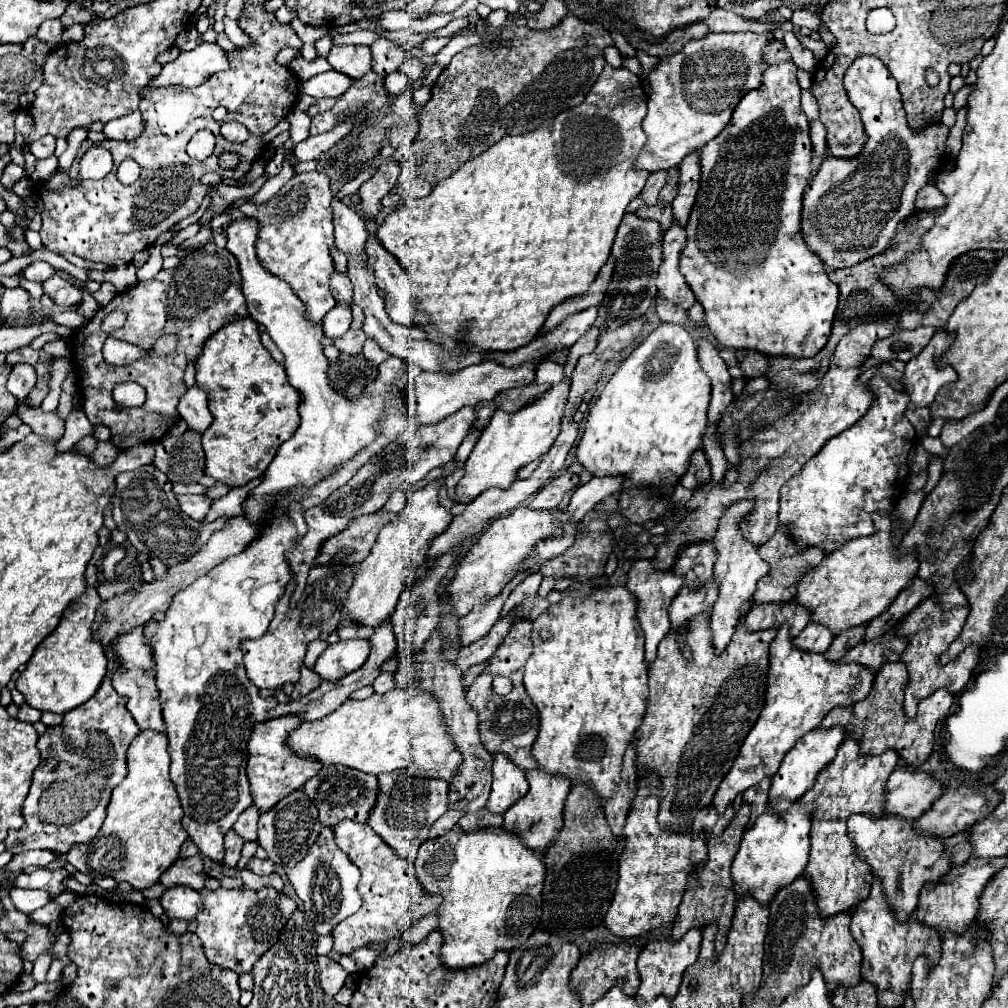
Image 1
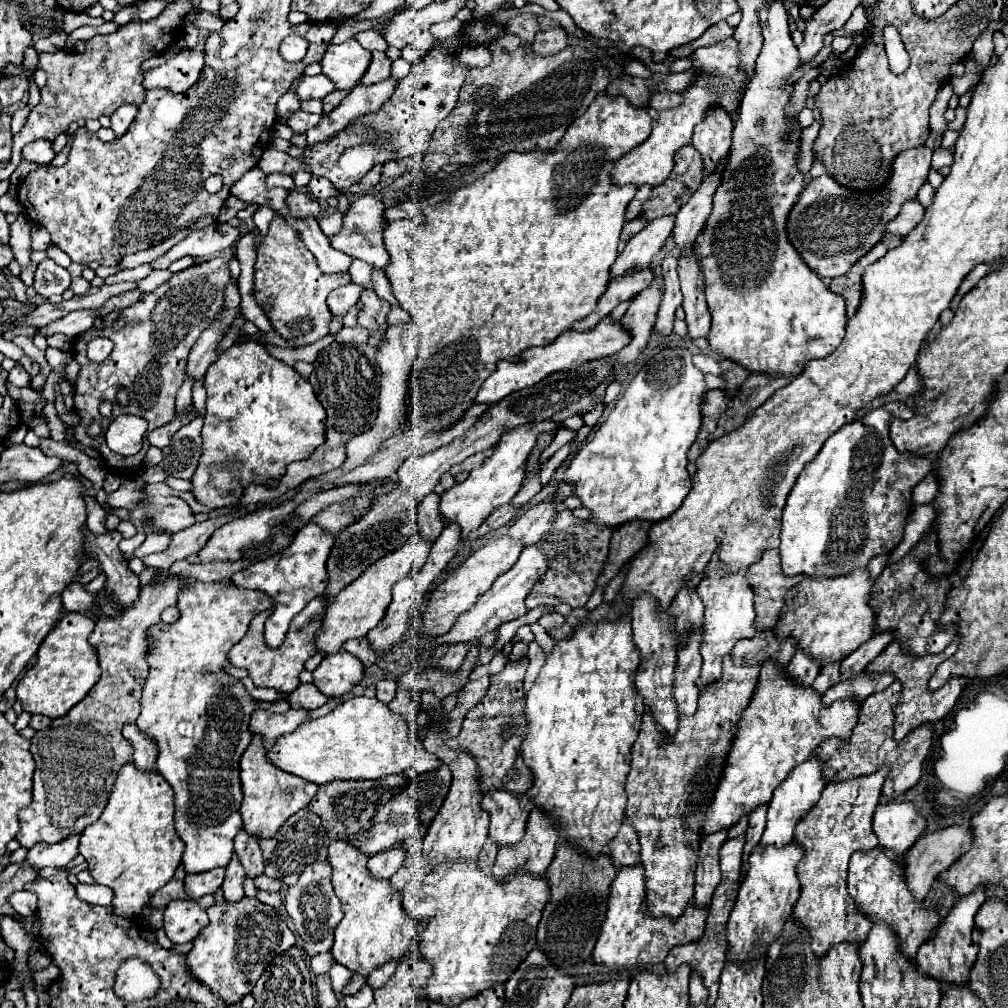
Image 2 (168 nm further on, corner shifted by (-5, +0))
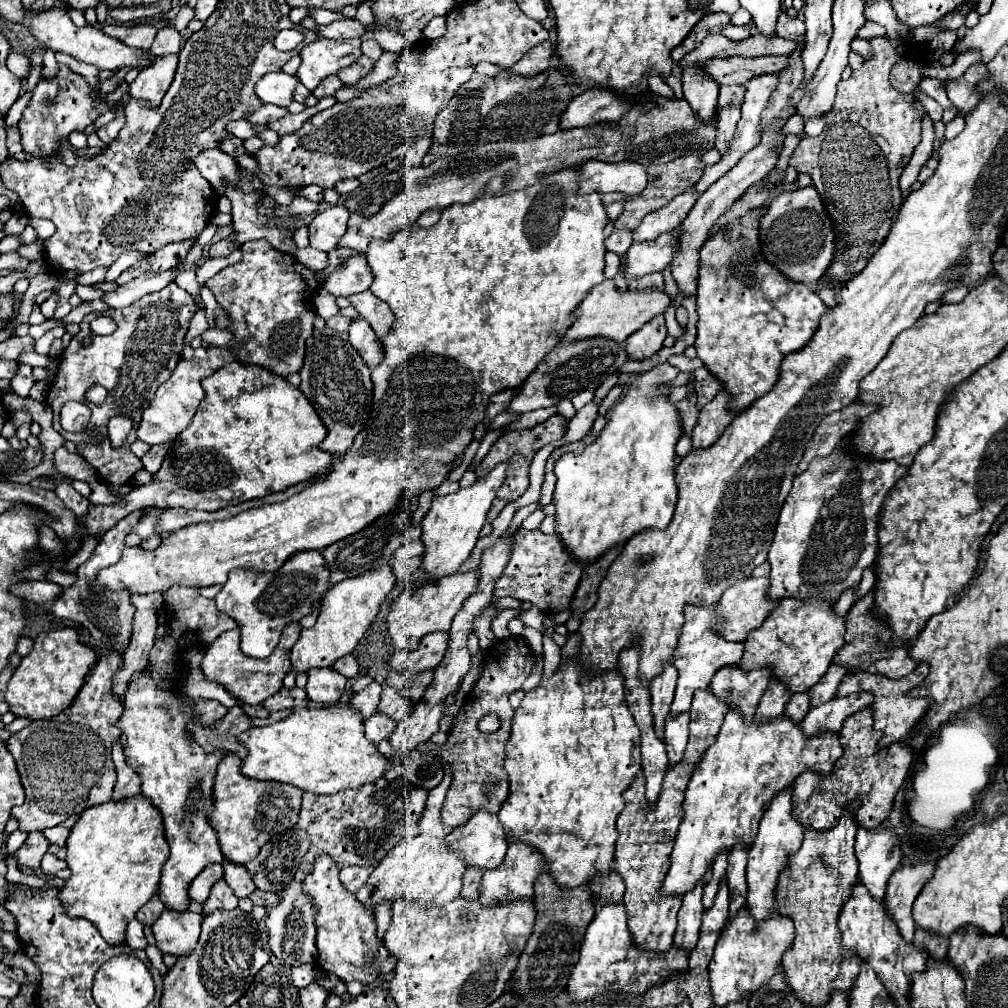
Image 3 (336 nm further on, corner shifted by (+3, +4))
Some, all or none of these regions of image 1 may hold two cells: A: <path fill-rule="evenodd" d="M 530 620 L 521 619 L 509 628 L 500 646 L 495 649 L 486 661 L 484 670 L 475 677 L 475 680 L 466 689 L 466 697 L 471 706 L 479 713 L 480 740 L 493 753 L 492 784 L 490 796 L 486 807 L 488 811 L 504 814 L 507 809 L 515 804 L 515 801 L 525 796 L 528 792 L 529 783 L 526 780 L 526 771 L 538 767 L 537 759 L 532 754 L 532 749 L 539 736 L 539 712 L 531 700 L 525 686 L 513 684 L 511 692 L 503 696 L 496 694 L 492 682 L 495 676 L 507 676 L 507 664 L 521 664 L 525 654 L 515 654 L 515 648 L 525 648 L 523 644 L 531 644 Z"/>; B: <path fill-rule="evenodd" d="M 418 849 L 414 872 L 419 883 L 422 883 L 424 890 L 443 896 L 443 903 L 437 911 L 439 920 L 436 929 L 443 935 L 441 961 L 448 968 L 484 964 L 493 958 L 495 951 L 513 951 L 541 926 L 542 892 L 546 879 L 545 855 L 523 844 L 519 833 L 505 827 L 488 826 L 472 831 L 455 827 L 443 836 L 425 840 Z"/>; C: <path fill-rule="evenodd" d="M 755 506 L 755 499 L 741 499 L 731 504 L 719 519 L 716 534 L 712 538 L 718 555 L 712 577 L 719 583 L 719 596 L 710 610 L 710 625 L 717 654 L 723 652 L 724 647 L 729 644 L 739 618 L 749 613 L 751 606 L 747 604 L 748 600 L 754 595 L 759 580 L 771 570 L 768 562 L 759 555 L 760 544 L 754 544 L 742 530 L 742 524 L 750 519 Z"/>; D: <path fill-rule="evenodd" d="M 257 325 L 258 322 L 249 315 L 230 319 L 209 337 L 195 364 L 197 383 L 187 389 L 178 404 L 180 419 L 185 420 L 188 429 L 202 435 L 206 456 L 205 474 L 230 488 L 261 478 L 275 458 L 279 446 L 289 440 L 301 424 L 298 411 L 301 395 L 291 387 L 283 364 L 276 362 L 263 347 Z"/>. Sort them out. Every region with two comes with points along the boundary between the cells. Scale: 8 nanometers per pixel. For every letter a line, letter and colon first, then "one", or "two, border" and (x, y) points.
A: two, border (493, 755), (496, 752), (505, 752), (525, 771)
B: one
C: one
D: two, border (195, 385), (198, 385), (204, 391), (208, 412), (211, 415), (211, 423), (202, 435)

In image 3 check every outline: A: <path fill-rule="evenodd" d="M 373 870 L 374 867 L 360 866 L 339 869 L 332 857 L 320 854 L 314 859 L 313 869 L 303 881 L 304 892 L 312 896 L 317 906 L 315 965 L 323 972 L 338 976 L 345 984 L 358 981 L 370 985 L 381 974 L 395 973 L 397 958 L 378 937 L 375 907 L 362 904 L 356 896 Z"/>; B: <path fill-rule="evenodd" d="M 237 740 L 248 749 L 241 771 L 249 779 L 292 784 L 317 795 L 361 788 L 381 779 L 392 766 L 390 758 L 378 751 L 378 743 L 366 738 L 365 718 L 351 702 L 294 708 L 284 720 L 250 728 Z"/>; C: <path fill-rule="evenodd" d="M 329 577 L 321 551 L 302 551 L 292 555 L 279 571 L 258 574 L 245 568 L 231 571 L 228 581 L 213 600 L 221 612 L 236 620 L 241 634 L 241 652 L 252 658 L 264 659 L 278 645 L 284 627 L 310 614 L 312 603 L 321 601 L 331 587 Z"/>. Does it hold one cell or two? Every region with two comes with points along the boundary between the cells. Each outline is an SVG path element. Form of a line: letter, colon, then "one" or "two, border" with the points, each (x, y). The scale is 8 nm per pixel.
A: two, border (340, 869), (338, 873), (340, 882), (348, 890), (355, 893)
B: one
C: one

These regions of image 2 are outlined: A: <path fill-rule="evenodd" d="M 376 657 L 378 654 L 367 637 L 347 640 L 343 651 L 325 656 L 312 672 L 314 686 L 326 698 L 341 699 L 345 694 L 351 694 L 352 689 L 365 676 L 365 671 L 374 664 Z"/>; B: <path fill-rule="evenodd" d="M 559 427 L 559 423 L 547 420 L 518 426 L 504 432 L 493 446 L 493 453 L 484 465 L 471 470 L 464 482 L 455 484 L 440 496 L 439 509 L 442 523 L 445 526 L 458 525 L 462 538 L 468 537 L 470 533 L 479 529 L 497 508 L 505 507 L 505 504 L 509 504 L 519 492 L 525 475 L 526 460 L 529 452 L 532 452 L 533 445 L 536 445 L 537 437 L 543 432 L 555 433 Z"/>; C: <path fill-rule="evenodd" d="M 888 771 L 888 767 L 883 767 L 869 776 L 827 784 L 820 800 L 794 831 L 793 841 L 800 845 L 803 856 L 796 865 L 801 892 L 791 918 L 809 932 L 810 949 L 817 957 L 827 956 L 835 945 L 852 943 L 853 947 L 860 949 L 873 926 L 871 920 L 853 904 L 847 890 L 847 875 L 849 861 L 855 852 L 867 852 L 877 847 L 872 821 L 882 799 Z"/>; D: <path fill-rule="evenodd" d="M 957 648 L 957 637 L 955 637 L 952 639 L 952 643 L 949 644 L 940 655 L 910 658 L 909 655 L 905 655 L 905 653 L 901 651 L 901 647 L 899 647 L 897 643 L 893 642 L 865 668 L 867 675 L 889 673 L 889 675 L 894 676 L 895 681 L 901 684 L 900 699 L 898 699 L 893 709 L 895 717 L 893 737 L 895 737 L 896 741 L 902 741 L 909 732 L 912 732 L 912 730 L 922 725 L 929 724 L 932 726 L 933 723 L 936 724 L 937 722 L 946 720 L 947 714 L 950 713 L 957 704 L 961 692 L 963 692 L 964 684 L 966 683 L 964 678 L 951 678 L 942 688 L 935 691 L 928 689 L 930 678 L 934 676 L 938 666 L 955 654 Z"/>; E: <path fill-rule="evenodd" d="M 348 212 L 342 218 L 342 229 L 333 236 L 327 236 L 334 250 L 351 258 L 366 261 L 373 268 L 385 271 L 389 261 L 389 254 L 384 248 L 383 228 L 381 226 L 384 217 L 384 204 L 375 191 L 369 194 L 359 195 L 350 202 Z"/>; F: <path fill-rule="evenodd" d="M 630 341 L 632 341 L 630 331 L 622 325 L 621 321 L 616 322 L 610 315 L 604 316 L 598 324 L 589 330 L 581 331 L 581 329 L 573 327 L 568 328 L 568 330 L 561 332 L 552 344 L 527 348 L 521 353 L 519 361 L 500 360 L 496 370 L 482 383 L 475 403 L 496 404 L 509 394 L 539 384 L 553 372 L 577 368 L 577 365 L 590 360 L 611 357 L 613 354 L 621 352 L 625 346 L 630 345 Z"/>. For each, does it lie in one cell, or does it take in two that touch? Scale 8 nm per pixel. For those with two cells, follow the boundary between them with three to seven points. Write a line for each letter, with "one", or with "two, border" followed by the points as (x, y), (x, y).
A: two, border (343, 651), (351, 653), (365, 670)
B: one
C: one
D: one
E: one
F: one

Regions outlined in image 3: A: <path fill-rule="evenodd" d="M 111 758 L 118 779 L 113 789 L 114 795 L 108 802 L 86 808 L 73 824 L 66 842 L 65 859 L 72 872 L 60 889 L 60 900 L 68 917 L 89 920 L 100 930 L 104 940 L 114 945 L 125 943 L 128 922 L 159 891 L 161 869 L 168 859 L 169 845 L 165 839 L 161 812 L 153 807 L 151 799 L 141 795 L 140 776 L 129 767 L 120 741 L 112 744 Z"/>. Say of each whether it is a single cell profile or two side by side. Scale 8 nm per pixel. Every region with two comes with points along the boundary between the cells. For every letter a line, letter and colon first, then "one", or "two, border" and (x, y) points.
A: two, border (140, 795), (135, 794), (130, 797), (112, 799)

